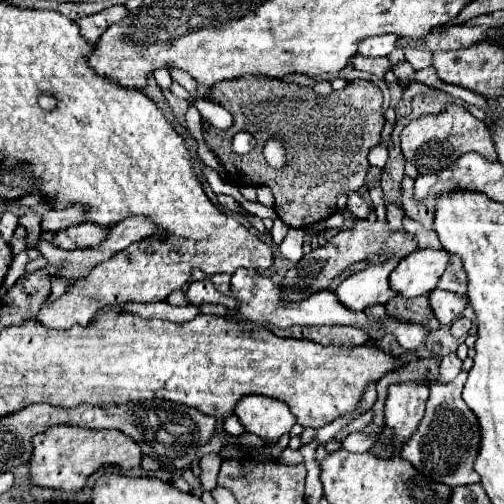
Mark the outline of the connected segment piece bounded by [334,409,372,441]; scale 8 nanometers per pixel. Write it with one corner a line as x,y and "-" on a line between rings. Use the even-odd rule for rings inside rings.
368,409
364,415
358,415
356,419
352,419
340,433
336,433
336,437
334,437
334,441
344,441
350,433
354,433
354,431
362,431
368,423
372,421
372,411

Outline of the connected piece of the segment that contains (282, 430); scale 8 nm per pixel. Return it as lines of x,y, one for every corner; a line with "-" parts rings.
248,395
242,399
234,413
248,433
258,435
266,443
276,443
296,423
286,403
260,395

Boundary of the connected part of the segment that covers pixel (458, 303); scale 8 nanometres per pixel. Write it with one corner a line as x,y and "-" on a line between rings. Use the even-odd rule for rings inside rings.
434,289
430,293
430,307
432,307
436,319
440,321
440,325
448,325
456,317
462,315
462,311
466,307
466,299
456,293
450,293
450,291

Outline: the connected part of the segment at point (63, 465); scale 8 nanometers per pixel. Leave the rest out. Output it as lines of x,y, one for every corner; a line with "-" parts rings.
54,425
48,431
32,437
30,483
36,487
50,487
62,491
82,491
88,477
100,467
132,469
142,459
138,443
114,429
82,429
74,425

